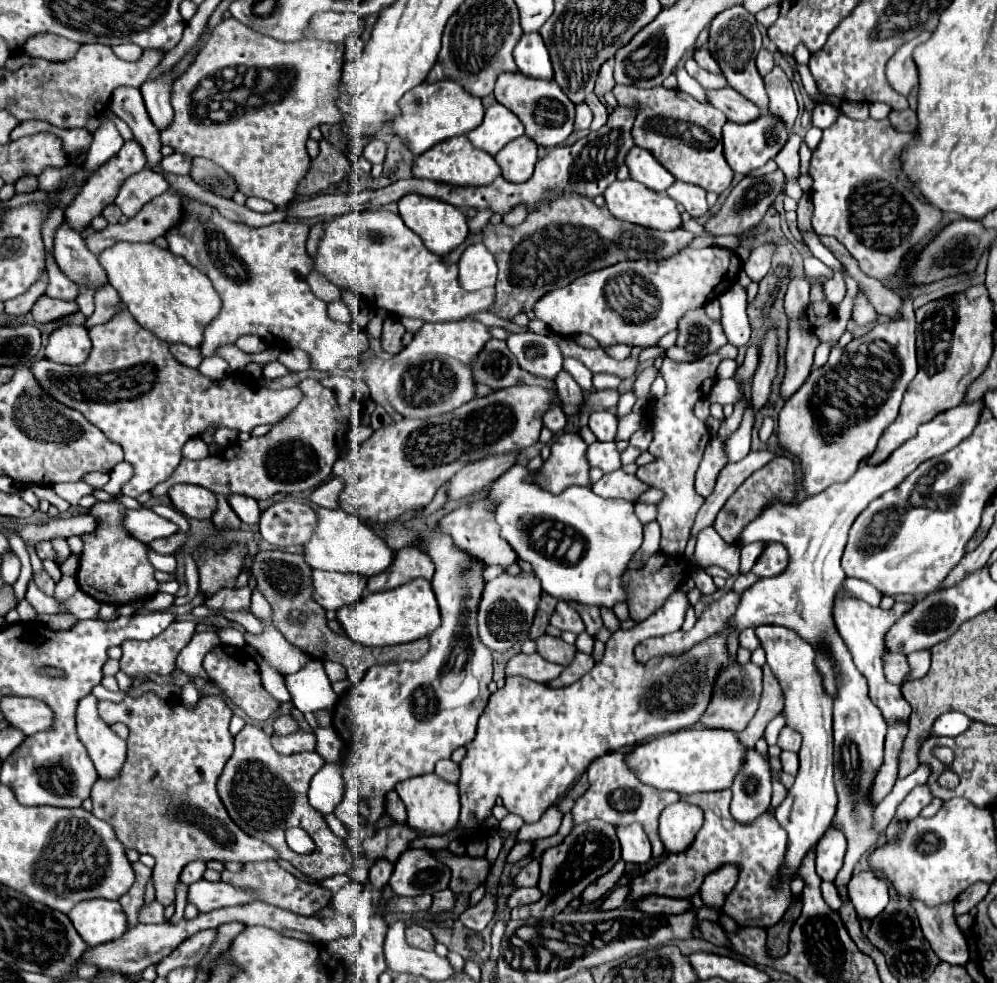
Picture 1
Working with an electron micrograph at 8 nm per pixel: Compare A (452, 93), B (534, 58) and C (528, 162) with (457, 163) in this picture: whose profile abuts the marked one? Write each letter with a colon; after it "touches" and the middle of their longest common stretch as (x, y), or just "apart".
A: touches (438, 143)
B: apart
C: touches (498, 165)

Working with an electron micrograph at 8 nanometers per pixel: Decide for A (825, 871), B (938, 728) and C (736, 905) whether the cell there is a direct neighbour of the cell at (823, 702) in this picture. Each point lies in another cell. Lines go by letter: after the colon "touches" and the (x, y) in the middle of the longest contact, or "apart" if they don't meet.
A: touches (821, 837)
B: apart
C: touches (787, 841)

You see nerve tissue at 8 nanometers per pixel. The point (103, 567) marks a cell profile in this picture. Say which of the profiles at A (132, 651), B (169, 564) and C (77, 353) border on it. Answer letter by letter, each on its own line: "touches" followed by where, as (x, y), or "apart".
A: apart
B: touches (150, 560)
C: apart

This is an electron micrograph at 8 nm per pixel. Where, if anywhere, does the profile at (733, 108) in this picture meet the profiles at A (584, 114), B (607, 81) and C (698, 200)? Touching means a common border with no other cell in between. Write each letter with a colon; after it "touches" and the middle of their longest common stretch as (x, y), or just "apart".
A: apart
B: apart
C: apart

